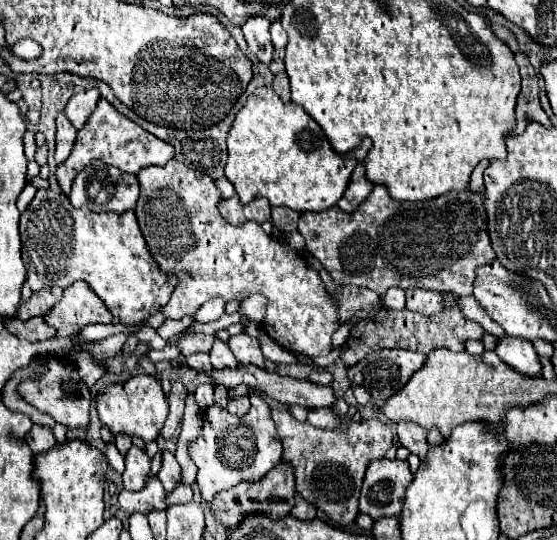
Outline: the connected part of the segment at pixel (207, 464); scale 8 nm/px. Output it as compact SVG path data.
M251 395L251 409L245 417L231 415L227 409L213 405L205 411L201 439L189 445L189 455L199 467L197 483L201 495L211 501L215 493L235 487L241 481L259 481L265 473L281 463L283 445L277 437L273 419L269 417L269 405L261 395Z

